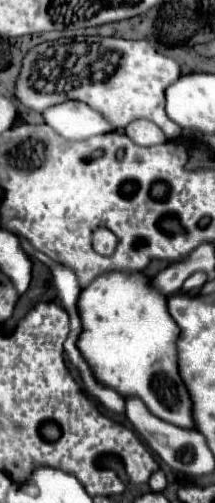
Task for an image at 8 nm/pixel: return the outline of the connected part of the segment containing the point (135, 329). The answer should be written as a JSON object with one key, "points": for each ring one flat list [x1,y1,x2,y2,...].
{"points":[[123,272,103,274,79,294,79,312,83,320,83,334,77,346,85,360,89,362,95,378,119,390,127,398,129,396,141,398,145,406,151,410,151,414,155,414,157,418,175,424,179,428,193,430,195,428,193,402,179,376,177,366,177,338,181,330,167,312,167,298,159,296,159,292,151,286,151,280,145,278,143,274,123,274]]}

